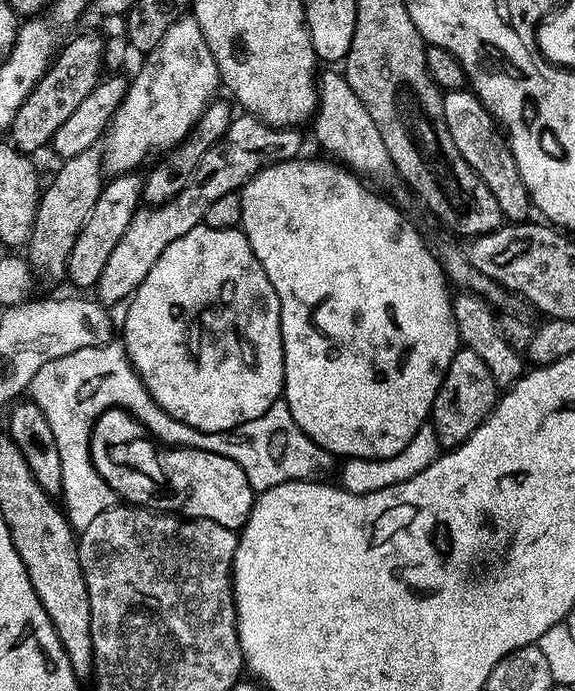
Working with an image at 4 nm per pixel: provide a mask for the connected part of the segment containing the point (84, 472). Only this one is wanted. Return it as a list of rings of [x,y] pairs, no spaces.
[[[120,342],[74,350],[74,354],[66,354],[66,358],[46,362],[46,366],[34,374],[30,400],[40,407],[42,414],[46,414],[46,422],[50,422],[50,430],[54,430],[54,442],[58,442],[58,455],[62,458],[62,504],[69,524],[76,530],[90,526],[90,522],[94,522],[102,510],[113,508],[118,502],[116,493],[92,465],[92,451],[88,449],[97,418],[111,408],[129,412],[143,426],[145,433],[161,445],[169,448],[197,448],[222,454],[238,462],[256,494],[267,494],[282,482],[324,482],[338,468],[337,457],[315,444],[300,429],[283,399],[276,400],[274,406],[262,414],[262,418],[254,418],[254,422],[246,422],[229,432],[203,432],[194,430],[194,426],[186,426],[186,422],[178,422],[166,414],[158,402],[154,402],[147,386],[141,384],[139,374],[133,370],[128,353]]]

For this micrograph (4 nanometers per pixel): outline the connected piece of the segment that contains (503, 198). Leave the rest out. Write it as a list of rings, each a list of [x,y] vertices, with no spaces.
[[[470,90],[444,92],[443,98],[442,118],[446,118],[446,130],[450,130],[450,139],[454,141],[458,154],[462,154],[470,170],[486,182],[490,194],[494,194],[494,199],[498,201],[498,210],[502,210],[505,221],[527,221],[528,212],[533,211],[532,199],[526,190],[526,182],[522,182],[522,174],[518,174],[518,162],[514,162],[514,154],[499,123]]]

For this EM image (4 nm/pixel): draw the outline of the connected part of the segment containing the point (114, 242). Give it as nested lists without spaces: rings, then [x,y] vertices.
[[[116,174],[111,179],[109,184],[107,181],[101,187],[98,202],[94,202],[94,210],[82,226],[68,259],[67,279],[88,290],[95,289],[102,270],[106,270],[106,262],[110,259],[114,246],[118,246],[118,238],[126,234],[126,226],[130,226],[134,214],[142,204],[142,180],[139,175],[136,177],[136,174]]]

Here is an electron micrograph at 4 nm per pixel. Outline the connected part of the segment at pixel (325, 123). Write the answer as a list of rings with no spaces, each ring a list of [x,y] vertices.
[[[321,71],[318,76],[318,107],[314,113],[317,142],[332,155],[329,157],[361,177],[391,177],[394,172],[392,159],[386,150],[386,142],[382,142],[382,134],[378,134],[378,126],[374,126],[374,118],[370,118],[370,110],[362,106],[358,94],[350,90],[346,78],[339,71],[324,71],[328,72]]]

